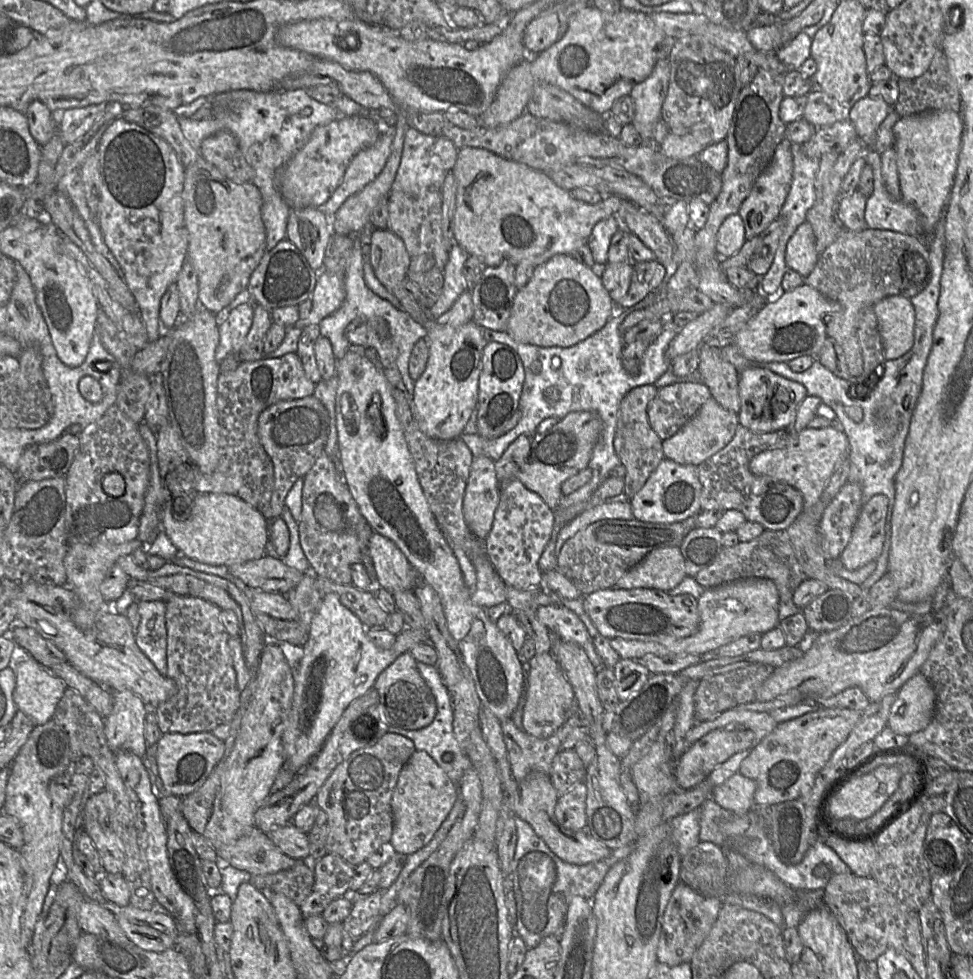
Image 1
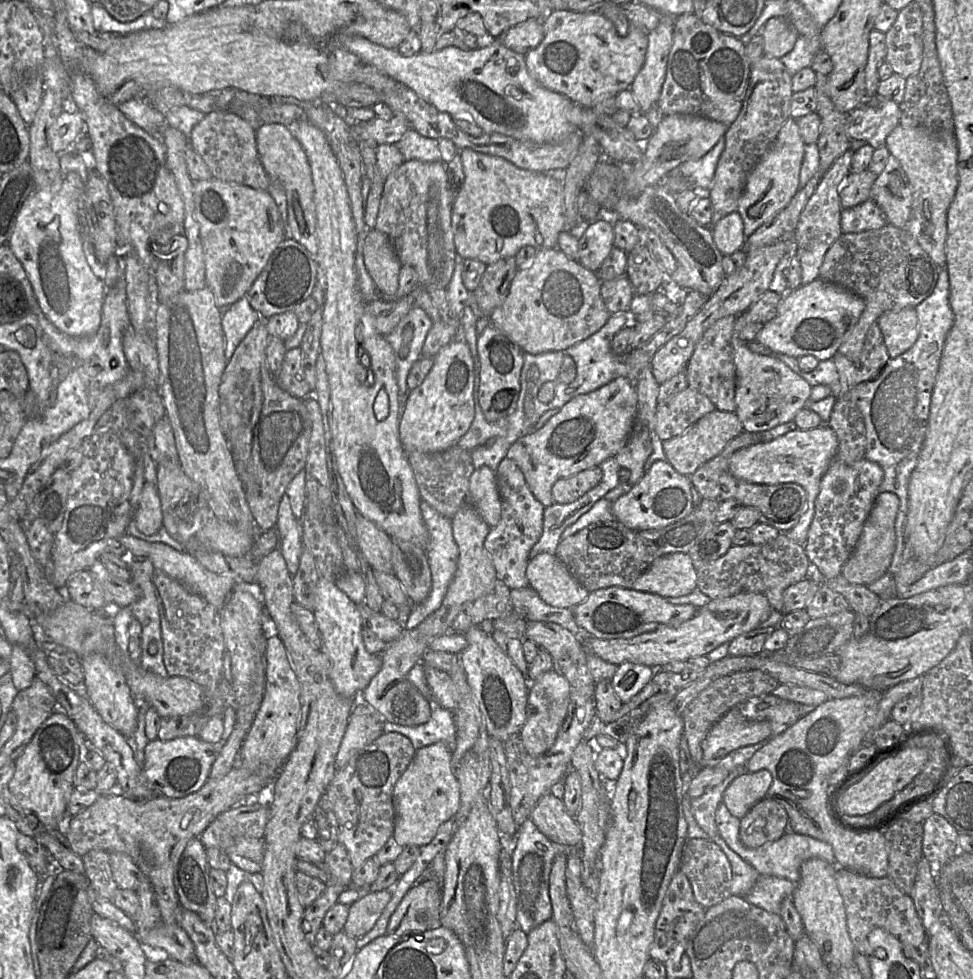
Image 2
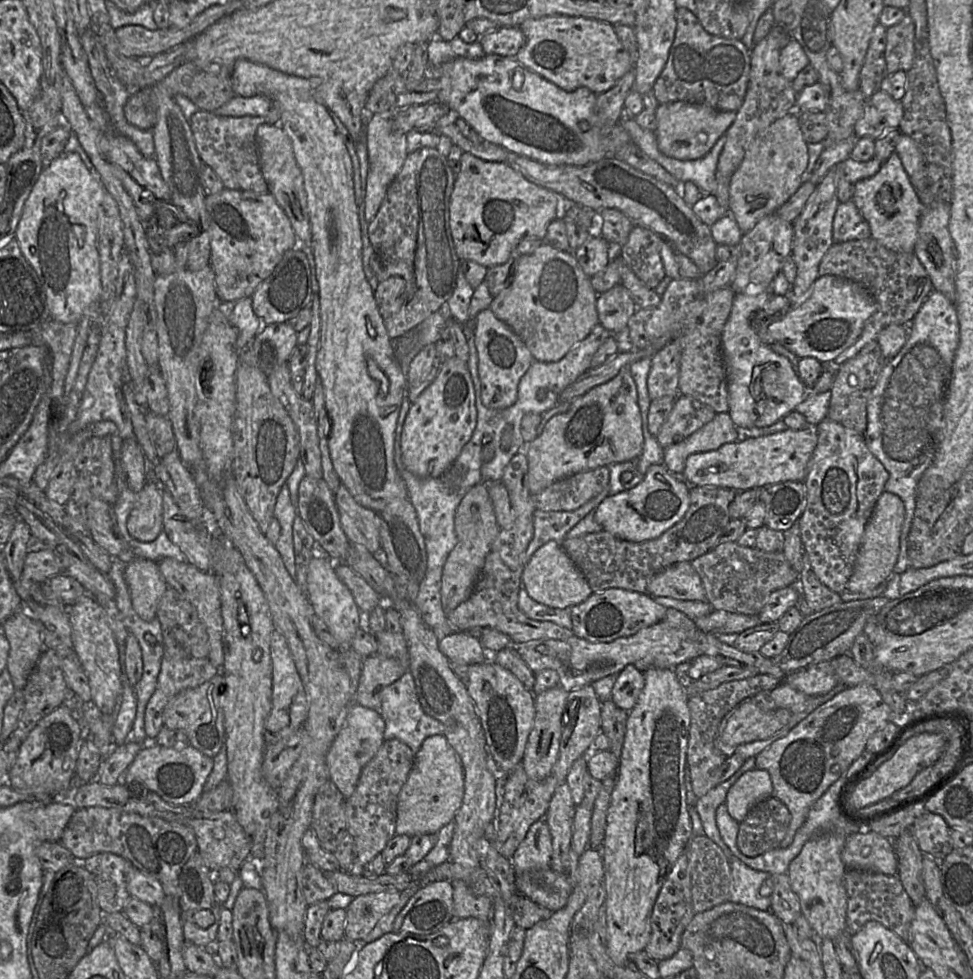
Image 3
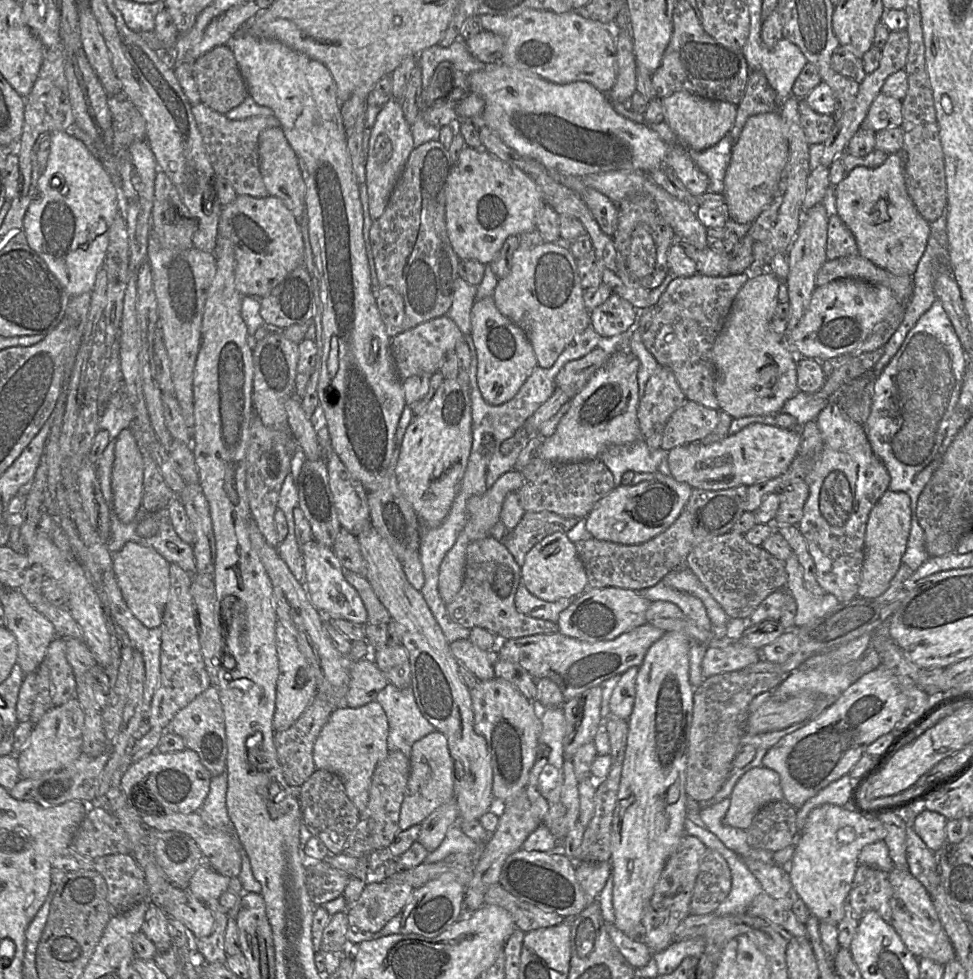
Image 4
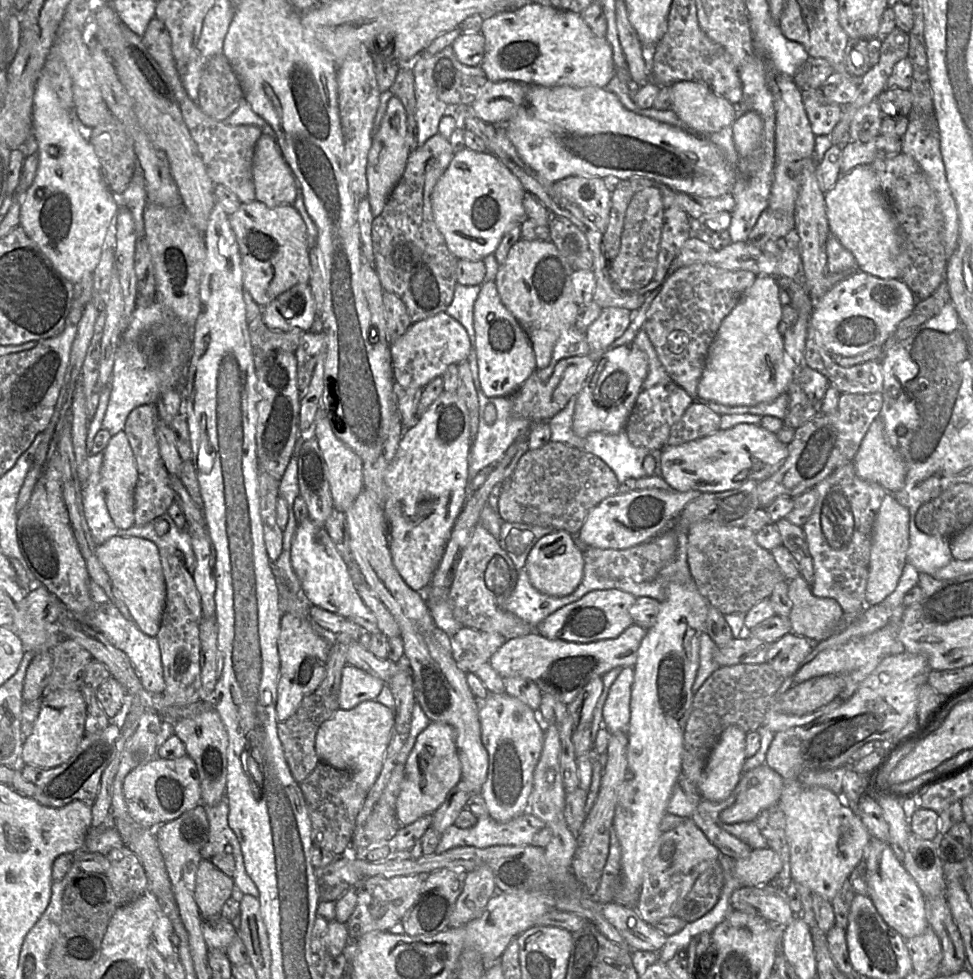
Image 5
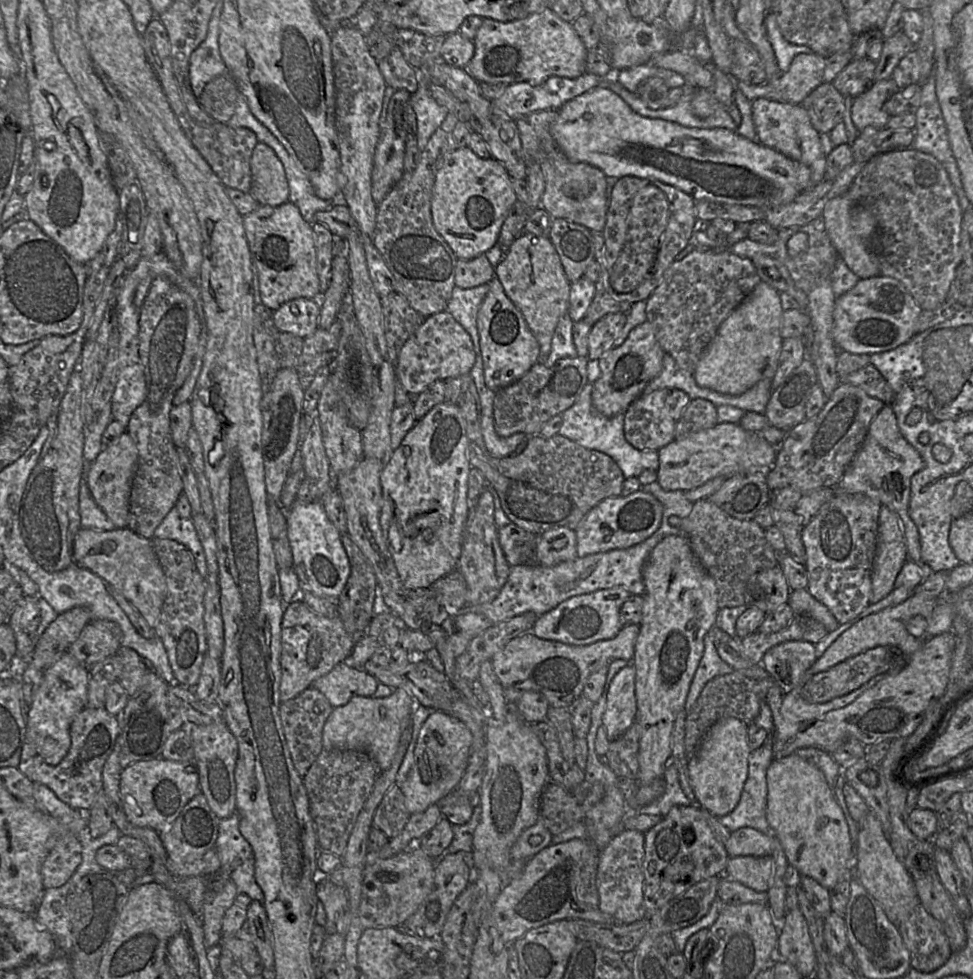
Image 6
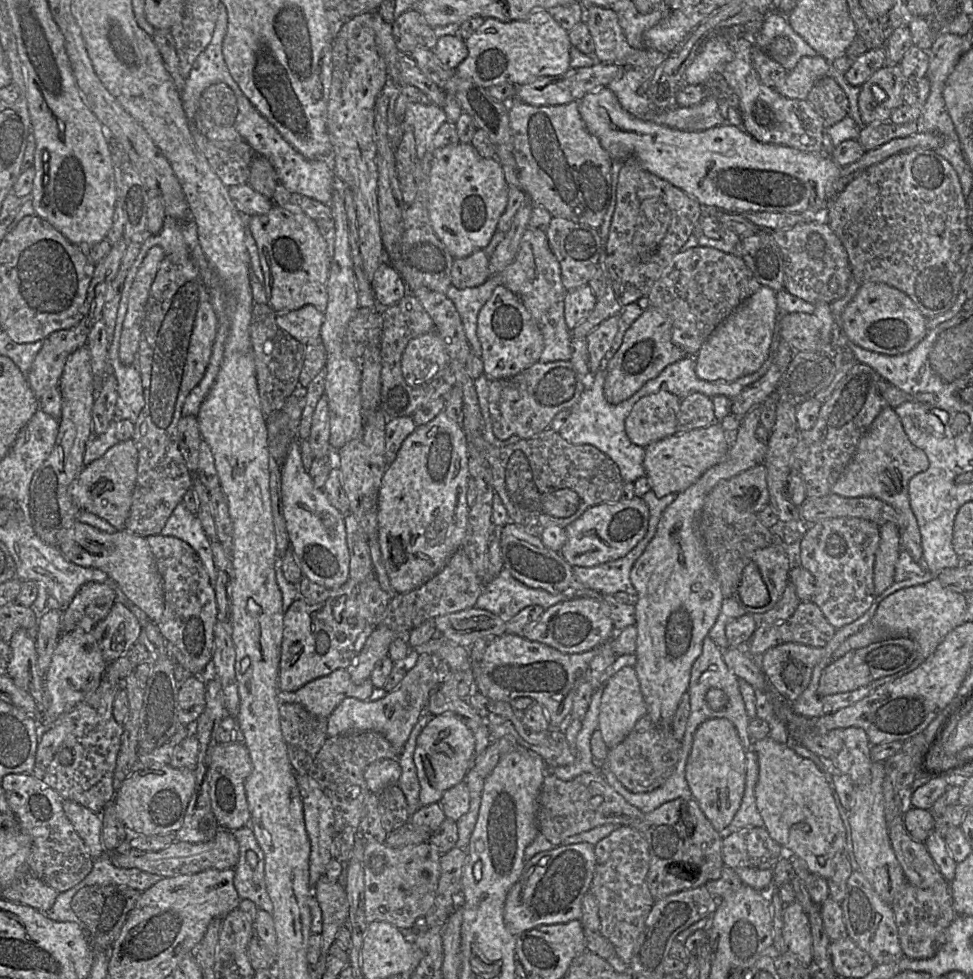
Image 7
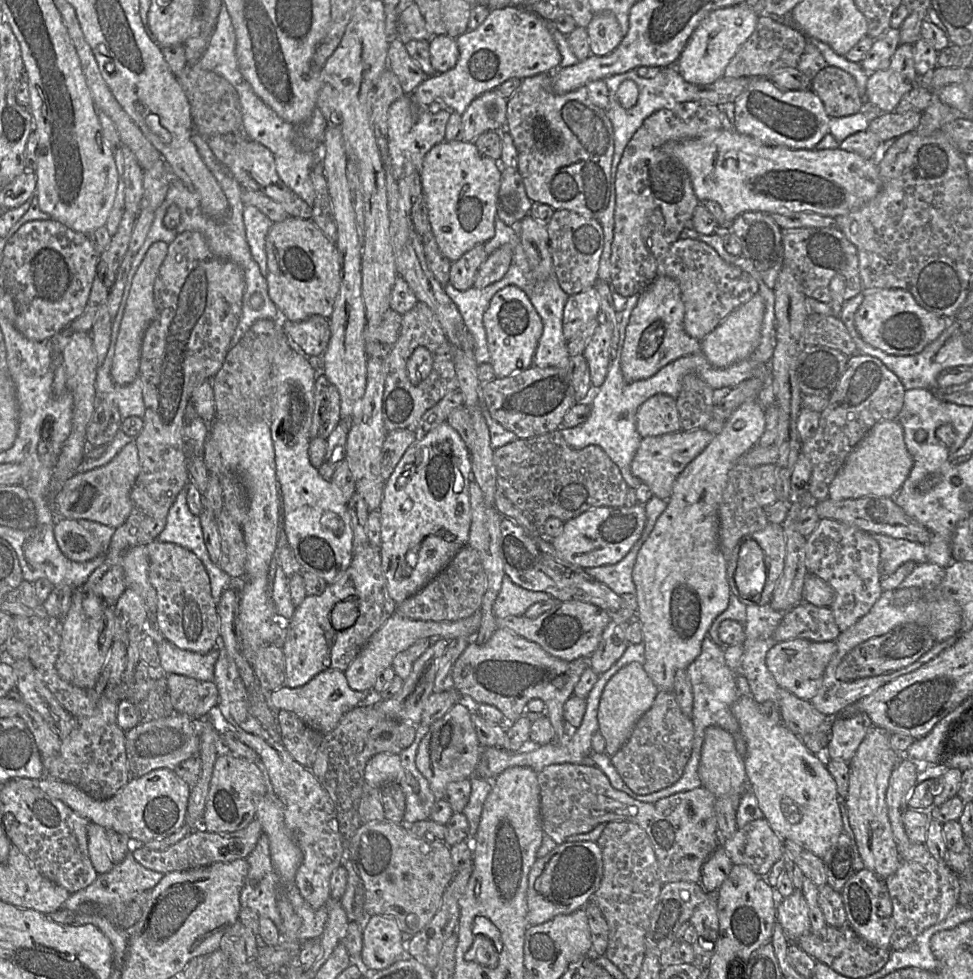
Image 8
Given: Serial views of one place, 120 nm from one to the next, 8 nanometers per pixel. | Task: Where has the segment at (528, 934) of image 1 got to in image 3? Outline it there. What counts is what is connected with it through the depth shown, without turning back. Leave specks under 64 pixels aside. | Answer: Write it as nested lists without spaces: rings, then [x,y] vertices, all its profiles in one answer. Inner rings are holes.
[[[545,820],[534,822],[511,858],[515,874],[530,869],[548,869],[552,855],[552,837]]]

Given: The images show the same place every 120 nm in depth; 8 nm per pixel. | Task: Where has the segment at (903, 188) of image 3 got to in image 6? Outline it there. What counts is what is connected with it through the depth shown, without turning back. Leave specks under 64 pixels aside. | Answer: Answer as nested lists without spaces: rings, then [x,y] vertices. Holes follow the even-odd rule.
[[[844,193],[825,204],[822,219],[832,245],[854,274],[860,279],[880,275],[879,261],[871,247],[876,220],[869,210],[854,203],[849,195]]]

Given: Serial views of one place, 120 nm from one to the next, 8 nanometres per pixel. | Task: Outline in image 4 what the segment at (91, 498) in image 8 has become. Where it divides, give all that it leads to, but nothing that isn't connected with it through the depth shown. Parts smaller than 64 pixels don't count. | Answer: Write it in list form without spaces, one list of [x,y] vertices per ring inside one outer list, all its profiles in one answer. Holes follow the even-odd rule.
[[[130,428],[115,439],[112,470],[113,509],[123,523],[130,523],[141,507],[144,462]]]

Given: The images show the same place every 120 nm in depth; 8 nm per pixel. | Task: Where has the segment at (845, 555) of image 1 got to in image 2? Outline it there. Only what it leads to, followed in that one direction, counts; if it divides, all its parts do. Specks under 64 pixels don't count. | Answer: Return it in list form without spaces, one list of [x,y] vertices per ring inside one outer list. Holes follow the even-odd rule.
[[[891,492],[878,494],[874,506],[864,524],[860,539],[841,574],[852,584],[869,585],[878,580],[891,564],[896,547],[895,520],[899,509],[899,499]]]

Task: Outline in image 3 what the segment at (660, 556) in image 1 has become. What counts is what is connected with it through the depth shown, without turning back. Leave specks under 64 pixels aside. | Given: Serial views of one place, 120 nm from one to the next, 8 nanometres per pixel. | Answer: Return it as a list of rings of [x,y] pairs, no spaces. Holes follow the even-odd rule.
[[[691,562],[676,563],[655,574],[647,584],[652,597],[670,597],[678,600],[707,601],[701,579]]]

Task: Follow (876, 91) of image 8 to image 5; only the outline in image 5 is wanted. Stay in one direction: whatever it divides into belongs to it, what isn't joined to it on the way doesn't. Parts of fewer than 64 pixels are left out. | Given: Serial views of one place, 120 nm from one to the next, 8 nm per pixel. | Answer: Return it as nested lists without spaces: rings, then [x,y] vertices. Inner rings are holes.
[[[877,99],[859,108],[849,127],[850,141],[868,142],[880,133],[882,116]]]

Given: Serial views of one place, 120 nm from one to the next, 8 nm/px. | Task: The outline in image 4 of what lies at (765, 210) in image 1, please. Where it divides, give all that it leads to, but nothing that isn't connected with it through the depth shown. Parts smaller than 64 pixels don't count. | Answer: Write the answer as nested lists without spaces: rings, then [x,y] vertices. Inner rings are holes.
[[[778,111],[753,115],[747,119],[738,140],[732,146],[730,163],[724,177],[722,194],[730,219],[740,224],[751,224],[772,202],[788,153],[786,128]]]

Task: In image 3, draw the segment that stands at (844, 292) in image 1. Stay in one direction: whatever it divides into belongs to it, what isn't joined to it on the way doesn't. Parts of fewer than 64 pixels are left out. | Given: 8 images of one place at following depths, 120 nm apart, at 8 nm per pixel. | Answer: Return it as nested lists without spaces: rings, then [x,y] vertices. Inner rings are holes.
[[[872,237],[833,243],[818,267],[818,276],[825,275],[834,275],[861,284],[877,304],[875,312],[865,321],[856,341],[833,360],[834,365],[854,357],[867,343],[877,339],[879,332],[887,325],[909,325],[933,289],[929,274],[914,252],[888,249]]]

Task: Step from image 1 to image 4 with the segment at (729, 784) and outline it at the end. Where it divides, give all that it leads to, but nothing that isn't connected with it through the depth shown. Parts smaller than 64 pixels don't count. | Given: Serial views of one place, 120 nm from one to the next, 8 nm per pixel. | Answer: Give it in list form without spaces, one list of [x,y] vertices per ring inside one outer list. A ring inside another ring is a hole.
[[[763,766],[750,769],[733,787],[723,823],[747,830],[763,806],[781,800],[784,797],[778,773]]]

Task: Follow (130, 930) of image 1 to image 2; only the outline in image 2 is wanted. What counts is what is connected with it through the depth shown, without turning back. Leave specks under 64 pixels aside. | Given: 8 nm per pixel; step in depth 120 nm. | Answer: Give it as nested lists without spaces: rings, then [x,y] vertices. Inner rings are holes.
[[[160,922],[147,931],[138,932],[136,929],[135,935],[141,944],[165,951],[170,959],[182,963],[195,960],[193,943],[177,923]]]

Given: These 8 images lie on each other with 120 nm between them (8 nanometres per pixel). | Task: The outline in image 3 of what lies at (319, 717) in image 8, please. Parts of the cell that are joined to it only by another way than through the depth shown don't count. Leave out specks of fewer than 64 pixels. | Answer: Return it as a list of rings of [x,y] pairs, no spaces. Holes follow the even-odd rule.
[[[373,654],[363,659],[356,704],[381,714],[381,692],[408,670],[399,660]]]

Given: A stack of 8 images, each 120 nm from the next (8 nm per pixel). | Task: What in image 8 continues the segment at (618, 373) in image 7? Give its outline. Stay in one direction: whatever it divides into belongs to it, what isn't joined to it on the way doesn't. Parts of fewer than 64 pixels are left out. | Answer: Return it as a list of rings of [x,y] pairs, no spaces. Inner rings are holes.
[[[658,275],[638,295],[625,329],[621,351],[621,370],[627,382],[651,377],[669,362],[700,351],[700,341],[688,335],[684,329],[684,314],[681,290],[673,278]]]

